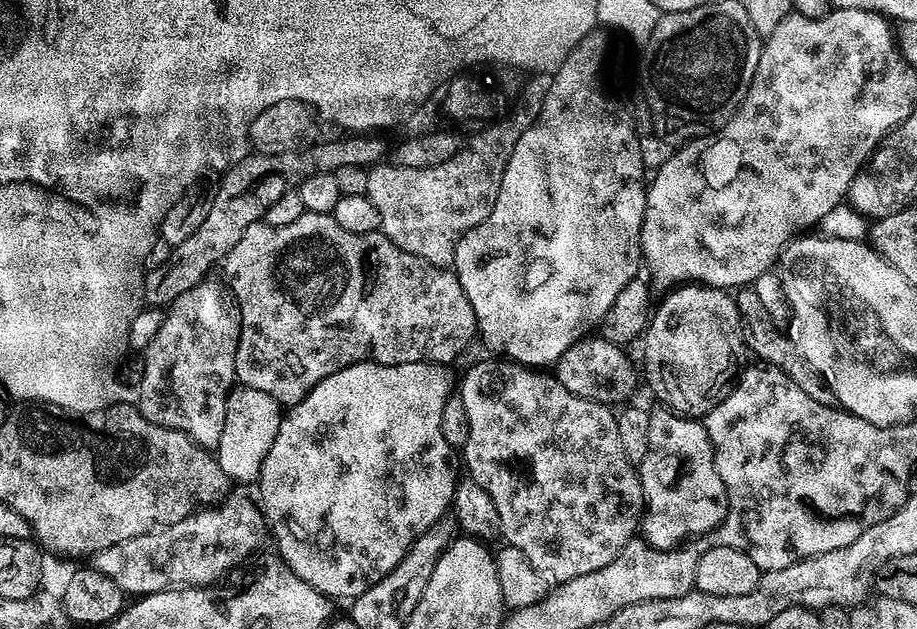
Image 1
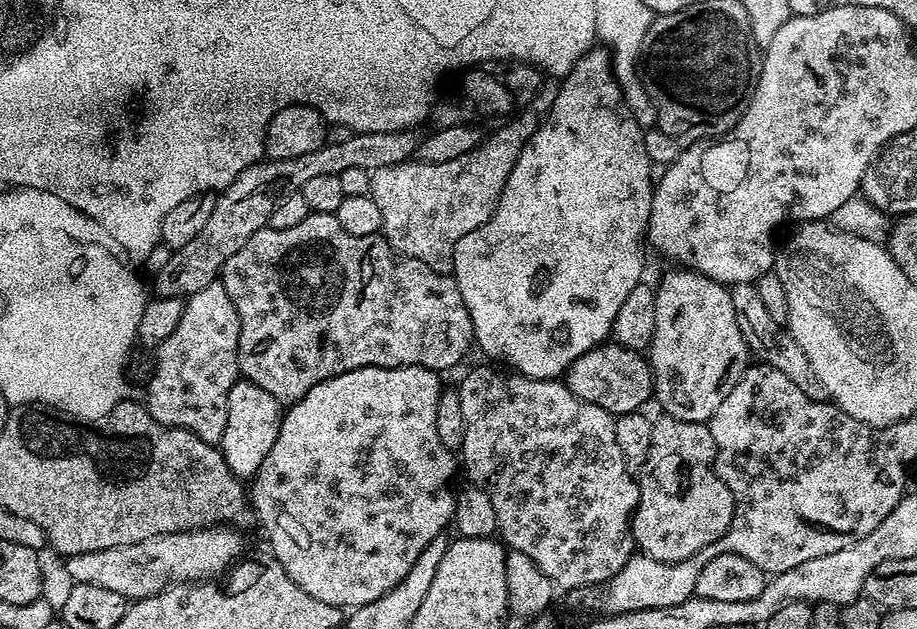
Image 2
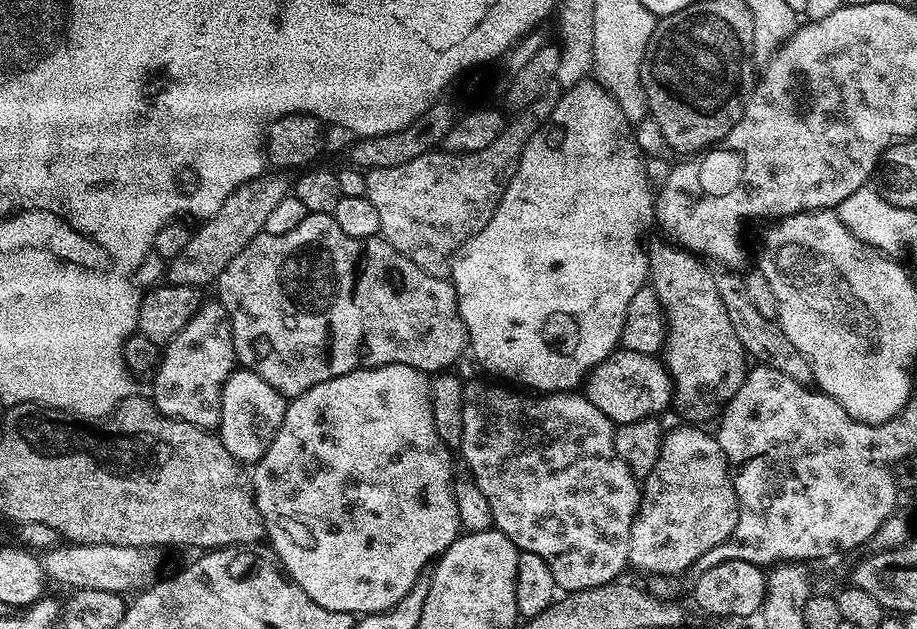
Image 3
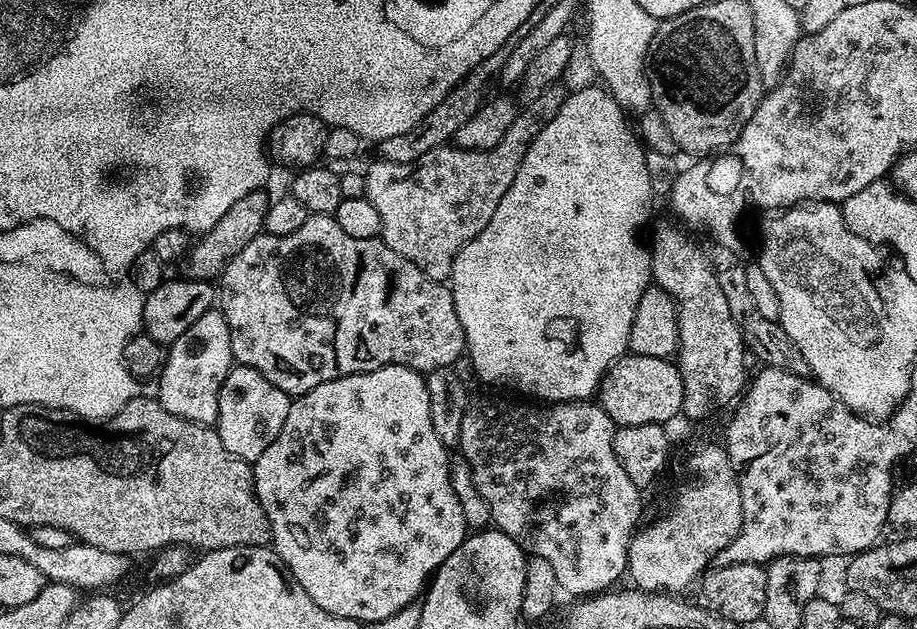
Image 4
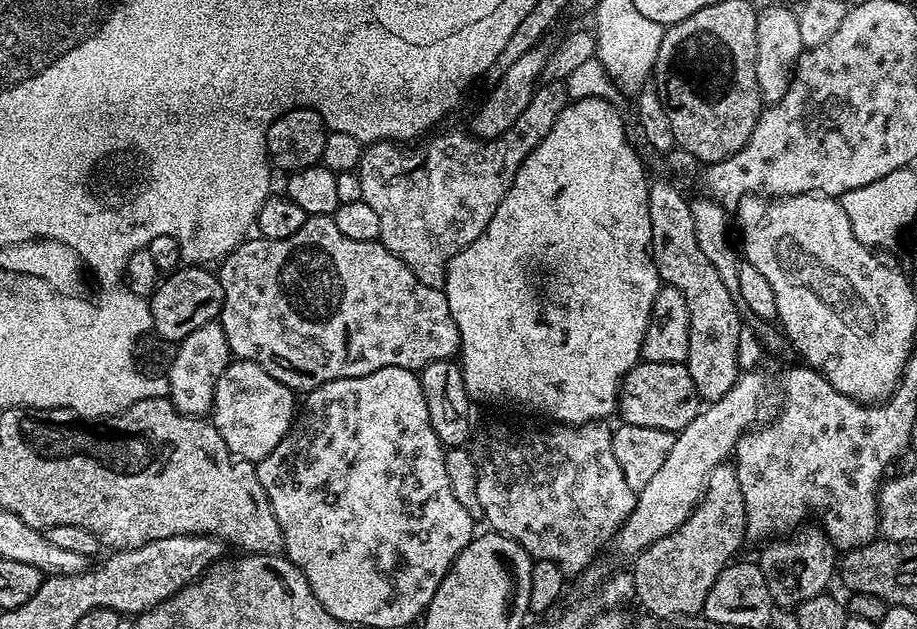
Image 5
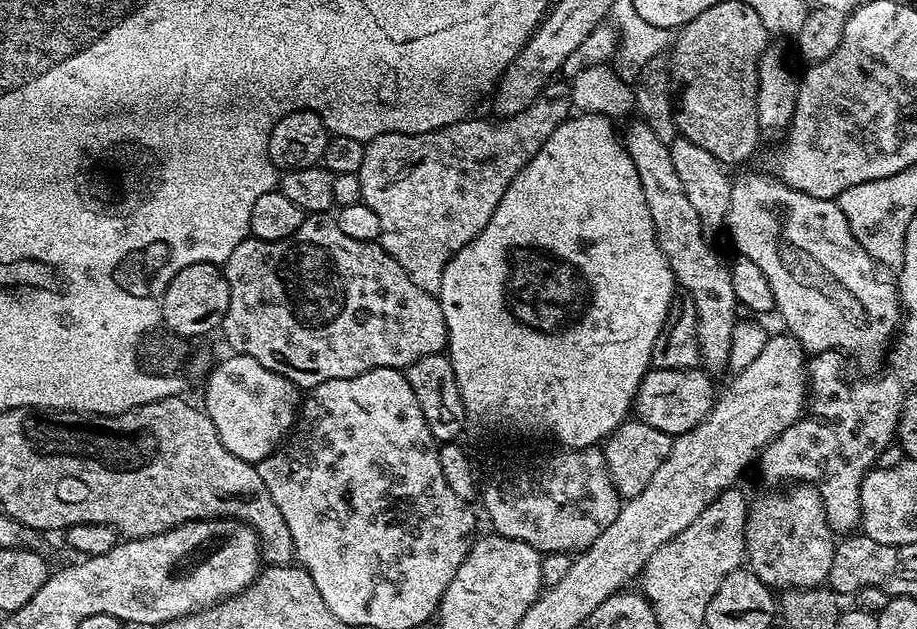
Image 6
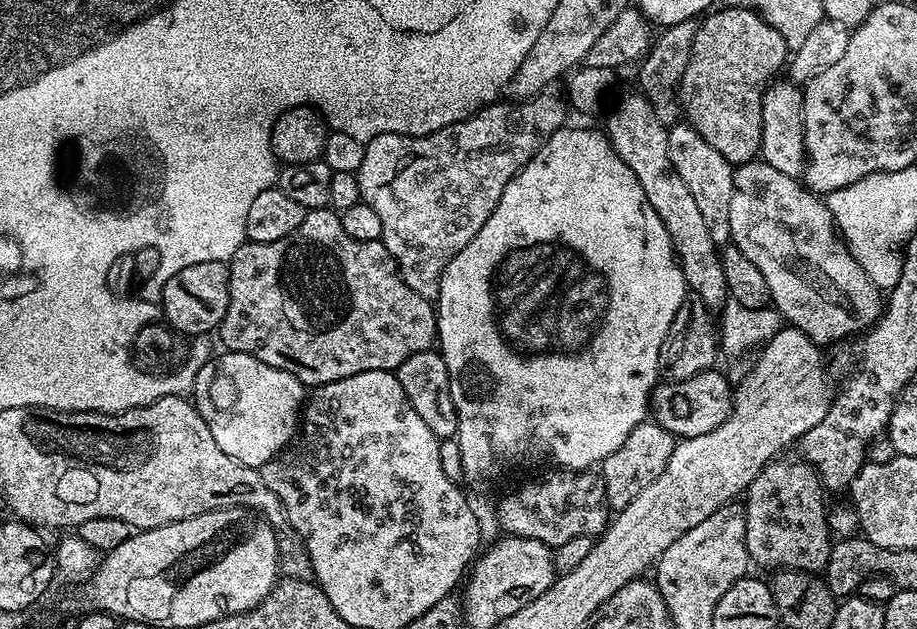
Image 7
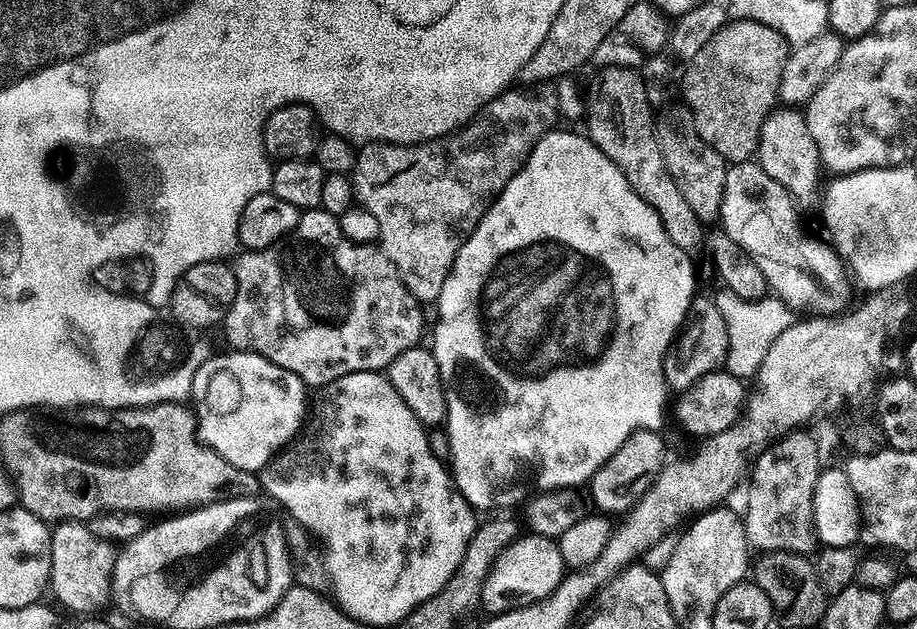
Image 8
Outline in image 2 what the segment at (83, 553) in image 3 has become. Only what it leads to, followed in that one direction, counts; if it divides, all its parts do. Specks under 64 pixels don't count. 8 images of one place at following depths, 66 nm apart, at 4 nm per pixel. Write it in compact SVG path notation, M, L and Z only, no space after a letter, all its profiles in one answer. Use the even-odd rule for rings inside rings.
M192 526L187 532L162 534L130 546L69 556L63 563L69 581L106 586L108 590L118 590L118 594L135 602L147 596L157 596L169 586L216 578L224 567L227 569L241 555L239 552L243 548L244 540L232 526Z

